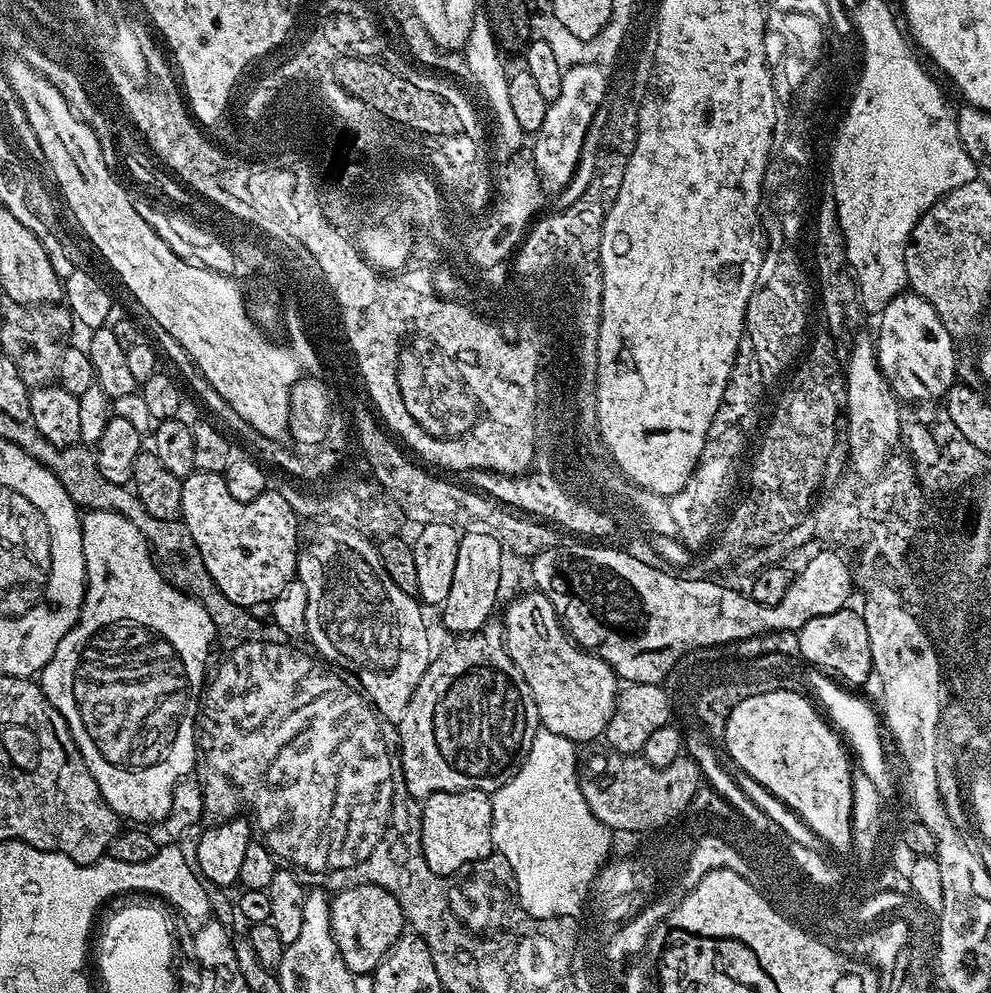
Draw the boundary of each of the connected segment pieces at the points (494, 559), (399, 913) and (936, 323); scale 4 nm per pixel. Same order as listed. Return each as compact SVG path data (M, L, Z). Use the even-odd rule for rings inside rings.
M468 530L460 537L454 582L442 605L444 624L452 634L477 632L493 619L496 595L500 592L500 575L504 572L506 549L488 530ZM478 531L478 532L474 532Z
M366 884L347 888L331 897L332 936L342 960L353 974L371 974L384 961L388 951L400 936L405 935L406 921L398 898L382 886Z
M908 290L889 302L879 313L880 337L874 340L879 368L888 380L889 387L901 401L936 400L947 397L957 383L957 341L938 318L934 306L915 292Z

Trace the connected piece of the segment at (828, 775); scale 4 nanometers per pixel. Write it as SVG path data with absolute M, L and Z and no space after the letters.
M791 692L787 698L754 694L753 697L738 702L726 722L722 743L728 747L728 756L736 763L734 765L737 769L750 774L752 779L756 779L785 806L796 812L812 829L813 834L824 840L829 849L837 848L838 851L847 853L852 846L853 769L848 766L850 756L841 737L829 727L825 717L818 711L817 705L808 696L807 698L800 692Z

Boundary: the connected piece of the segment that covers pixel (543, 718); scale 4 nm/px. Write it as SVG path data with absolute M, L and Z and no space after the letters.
M539 590L531 591L505 610L502 627L506 650L522 678L526 678L530 694L534 694L540 727L573 742L599 741L616 709L621 681L612 665L572 639L552 605L553 597Z

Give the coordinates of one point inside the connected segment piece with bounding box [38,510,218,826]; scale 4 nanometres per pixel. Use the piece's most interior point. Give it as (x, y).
(127, 677)

